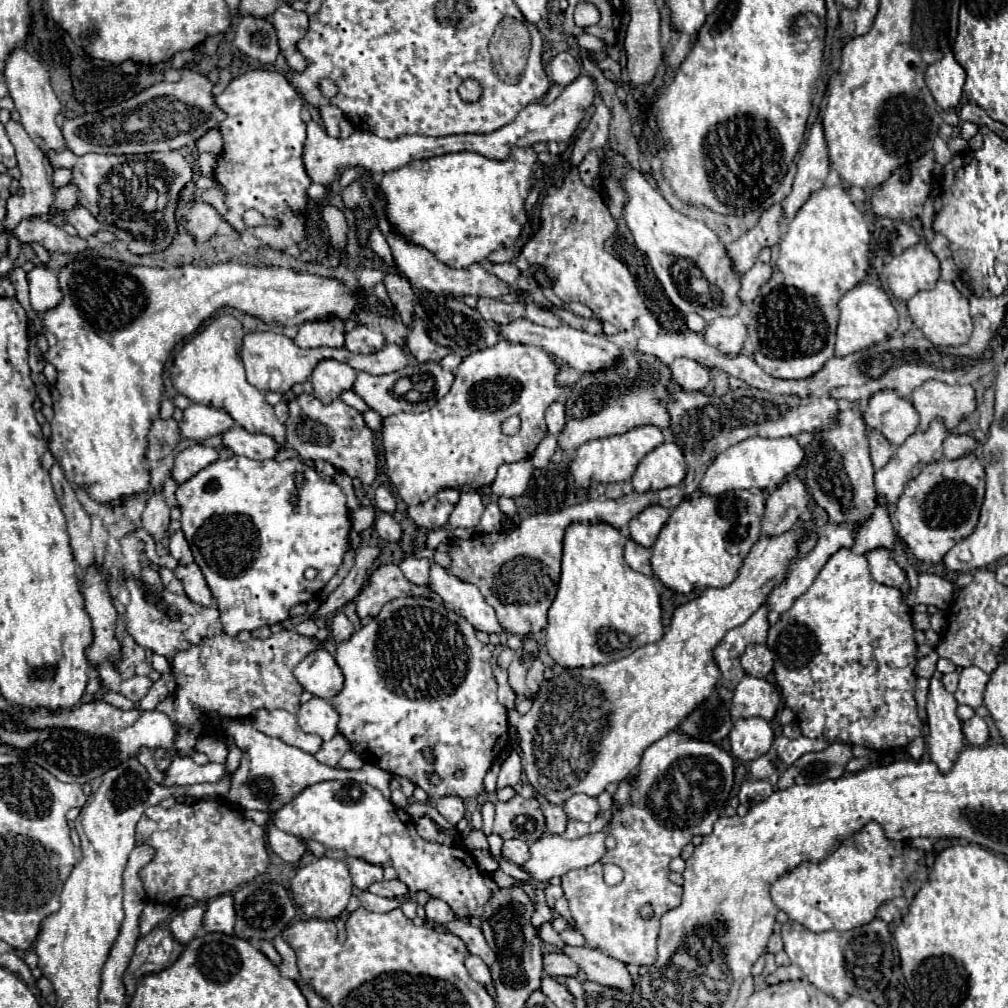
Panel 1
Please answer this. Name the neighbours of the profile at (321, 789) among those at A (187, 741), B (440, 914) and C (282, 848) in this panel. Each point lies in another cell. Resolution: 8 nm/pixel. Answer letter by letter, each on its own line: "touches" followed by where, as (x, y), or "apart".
A: apart
B: touches (446, 904)
C: touches (286, 831)

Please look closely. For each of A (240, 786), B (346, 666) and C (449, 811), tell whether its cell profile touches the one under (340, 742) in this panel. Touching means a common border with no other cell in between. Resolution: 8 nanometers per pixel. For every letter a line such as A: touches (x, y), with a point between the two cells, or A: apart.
A: touches (323, 762)
B: touches (347, 739)
C: apart

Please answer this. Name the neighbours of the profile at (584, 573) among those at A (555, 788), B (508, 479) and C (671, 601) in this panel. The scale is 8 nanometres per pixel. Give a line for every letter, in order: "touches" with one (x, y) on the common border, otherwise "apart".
A: touches (614, 660)
B: apart
C: touches (661, 609)

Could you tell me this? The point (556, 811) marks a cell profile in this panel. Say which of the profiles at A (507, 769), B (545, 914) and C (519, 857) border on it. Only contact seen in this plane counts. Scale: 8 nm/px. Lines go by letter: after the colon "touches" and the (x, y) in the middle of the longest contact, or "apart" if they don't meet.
A: apart
B: apart
C: apart

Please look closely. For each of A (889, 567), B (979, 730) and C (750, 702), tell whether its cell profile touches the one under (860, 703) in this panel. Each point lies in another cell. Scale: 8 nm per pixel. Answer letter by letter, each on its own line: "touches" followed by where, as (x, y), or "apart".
A: touches (874, 578)
B: apart
C: touches (779, 692)

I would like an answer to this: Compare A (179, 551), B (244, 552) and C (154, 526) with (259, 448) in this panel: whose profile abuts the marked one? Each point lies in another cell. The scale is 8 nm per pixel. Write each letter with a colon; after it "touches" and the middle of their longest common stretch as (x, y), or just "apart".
A: apart
B: touches (251, 458)
C: apart

